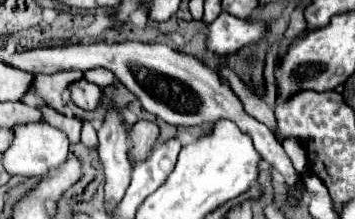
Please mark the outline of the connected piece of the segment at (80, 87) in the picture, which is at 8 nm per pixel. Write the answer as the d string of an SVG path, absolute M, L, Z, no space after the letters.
M79 79L79 81L73 81L69 83L69 93L71 93L71 99L77 107L81 109L95 109L103 91L101 87L85 81L85 79Z

